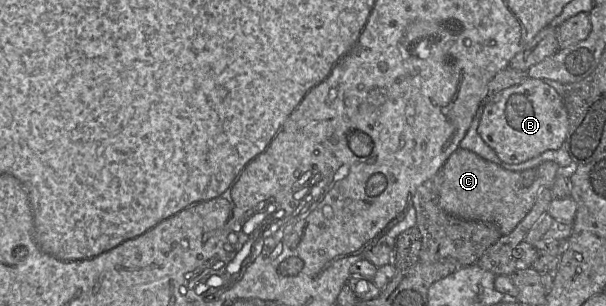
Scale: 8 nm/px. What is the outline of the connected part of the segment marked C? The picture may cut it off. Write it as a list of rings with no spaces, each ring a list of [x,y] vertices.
[[[458,148],[440,170],[439,204],[448,214],[495,224],[502,235],[509,234],[531,210],[539,191],[551,187],[560,166],[553,161],[524,171],[510,171],[467,149]]]

